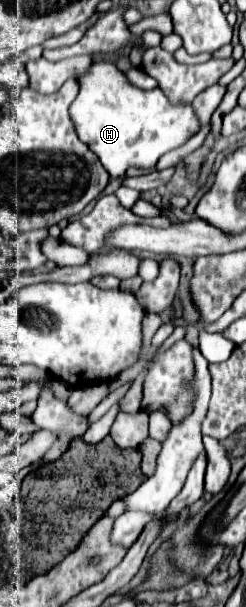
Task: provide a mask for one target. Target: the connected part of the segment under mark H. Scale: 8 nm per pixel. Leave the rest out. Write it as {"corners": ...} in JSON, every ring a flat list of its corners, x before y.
{"corners":[[106,61,94,63,90,71,78,81,80,81,80,93,70,105,70,117,76,123,80,141,86,143,90,151,98,155,100,163,112,177,124,177,128,167,152,169,164,153,182,147,188,139,192,139,200,131,200,119,192,103,172,103,162,89,144,91,138,87,130,87,130,83,124,79,124,73,112,63]]}

